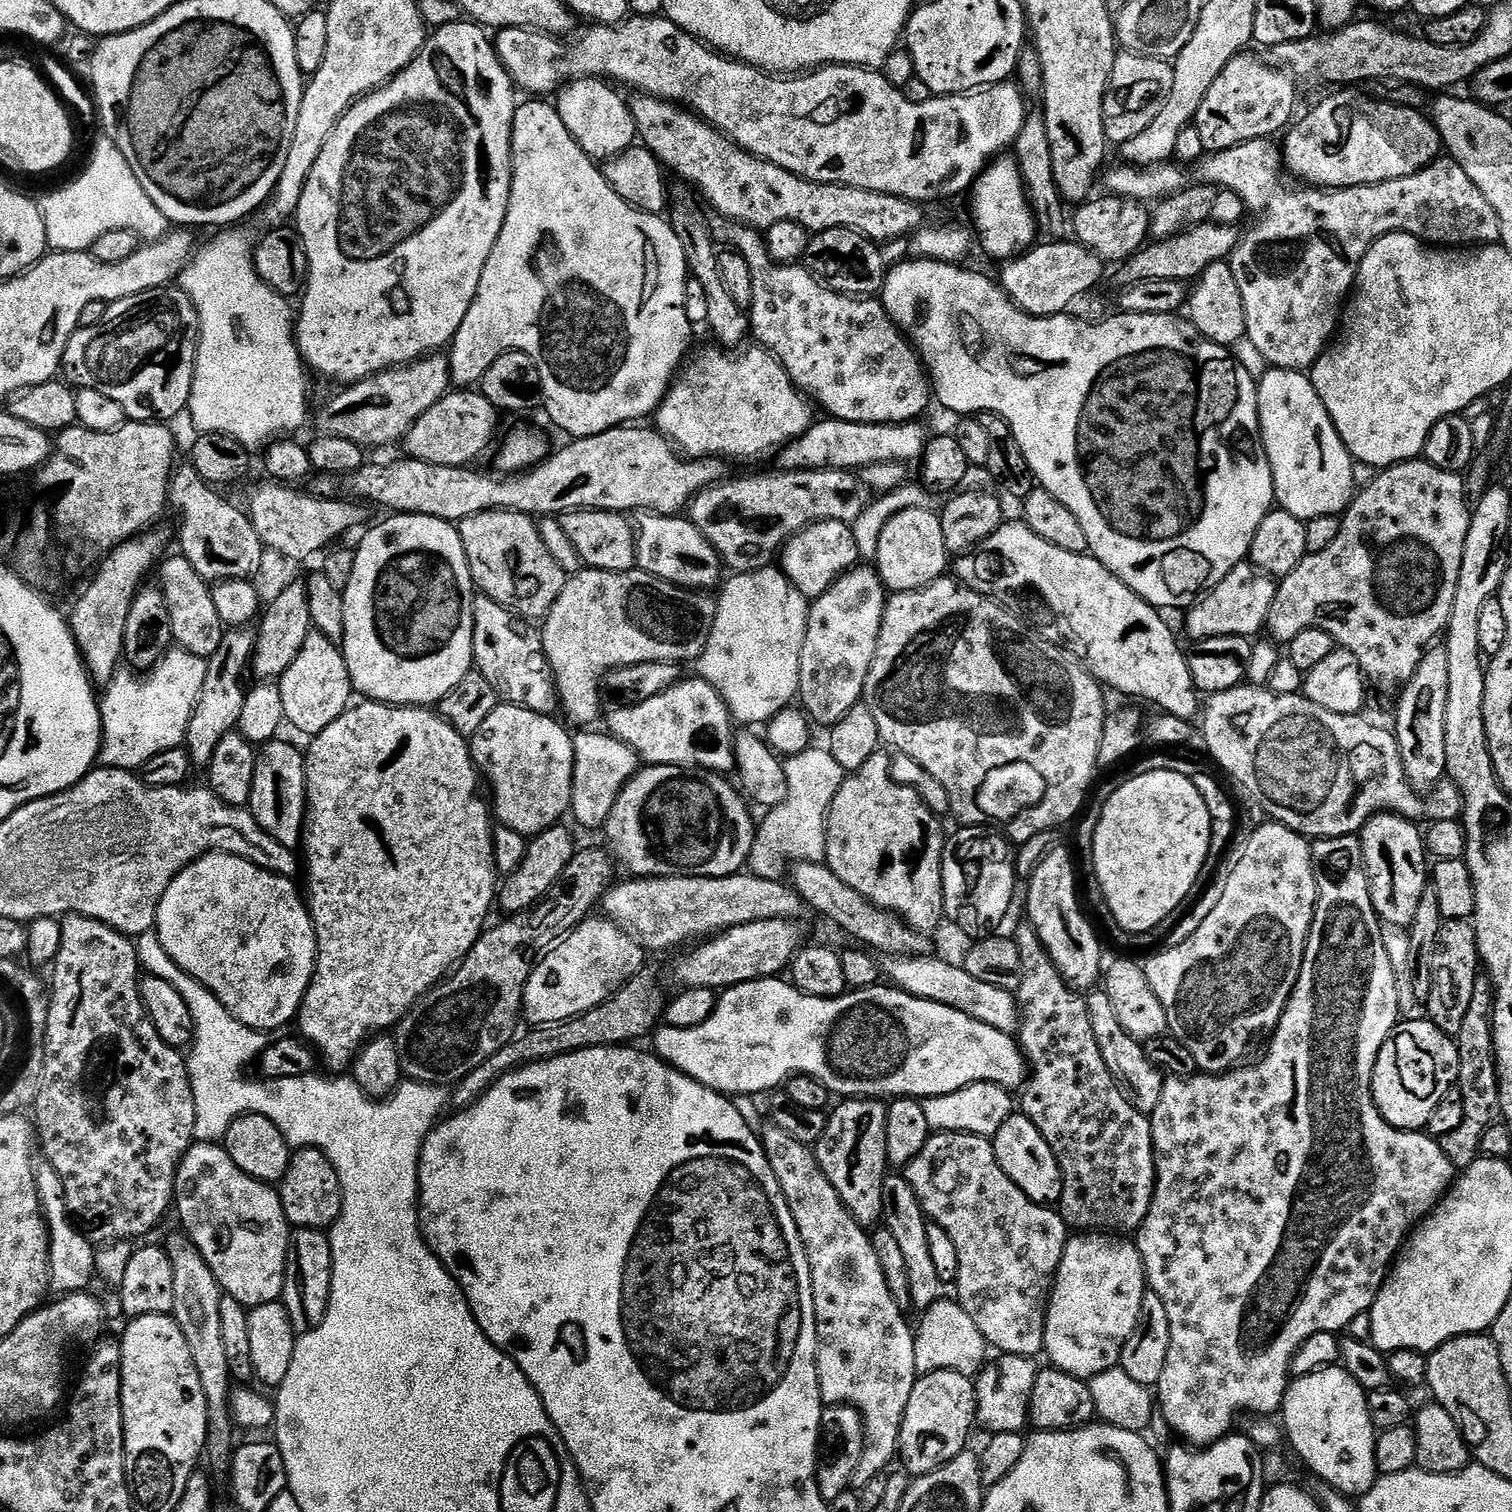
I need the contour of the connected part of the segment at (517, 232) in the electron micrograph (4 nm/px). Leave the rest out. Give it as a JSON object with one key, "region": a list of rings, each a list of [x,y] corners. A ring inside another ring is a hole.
{"region":[[[528,98],[525,104],[523,101],[517,107],[514,114],[512,193],[506,222],[502,226],[502,234],[483,268],[478,294],[472,300],[470,310],[450,345],[448,352],[449,379],[455,387],[473,387],[484,379],[486,370],[502,354],[520,352],[533,358],[534,364],[538,366],[540,391],[543,396],[542,408],[548,411],[549,418],[568,435],[568,438],[597,436],[611,428],[643,421],[640,420],[643,416],[651,417],[660,407],[665,394],[677,379],[678,373],[689,355],[688,347],[692,344],[692,332],[694,332],[694,326],[686,314],[686,286],[689,279],[686,254],[682,250],[682,242],[678,242],[678,234],[674,234],[671,223],[663,215],[639,212],[622,198],[618,198],[618,194],[614,194],[614,190],[606,182],[597,161],[585,154],[582,146],[578,146],[578,142],[574,142],[570,130],[566,130],[566,122],[562,122],[555,103],[544,98]],[[624,383],[628,383],[628,388],[620,388],[620,384]]]}

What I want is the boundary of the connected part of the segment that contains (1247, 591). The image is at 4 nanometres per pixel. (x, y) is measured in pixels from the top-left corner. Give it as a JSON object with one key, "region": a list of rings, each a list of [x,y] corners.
{"region":[[[1245,562],[1234,566],[1218,586],[1214,586],[1212,591],[1201,596],[1191,608],[1187,609],[1188,616],[1188,636],[1189,641],[1209,640],[1219,636],[1246,636],[1249,638],[1259,637],[1265,631],[1270,614],[1270,606],[1274,606],[1274,594],[1276,593],[1277,581],[1266,575],[1262,570],[1258,570],[1252,563]]]}

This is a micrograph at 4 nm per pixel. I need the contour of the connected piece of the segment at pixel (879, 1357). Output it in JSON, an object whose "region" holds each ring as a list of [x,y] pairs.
{"region":[[[775,1126],[765,1127],[762,1143],[810,1262],[820,1398],[828,1406],[857,1408],[864,1420],[862,1459],[852,1479],[852,1488],[859,1490],[870,1478],[885,1475],[900,1451],[902,1418],[918,1379],[914,1328],[904,1321],[905,1313],[886,1286],[871,1235],[848,1213],[830,1178],[822,1174],[815,1151]]]}

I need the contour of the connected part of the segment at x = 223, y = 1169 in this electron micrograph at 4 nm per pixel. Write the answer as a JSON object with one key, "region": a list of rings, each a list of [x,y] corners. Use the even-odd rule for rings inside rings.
{"region":[[[196,1142],[189,1148],[188,1153],[180,1160],[180,1168],[176,1171],[176,1194],[174,1197],[175,1211],[180,1211],[180,1220],[184,1223],[183,1231],[194,1242],[194,1246],[202,1254],[202,1258],[206,1258],[206,1266],[210,1266],[210,1270],[214,1270],[214,1278],[218,1278],[220,1283],[220,1291],[225,1296],[236,1299],[241,1306],[247,1310],[257,1308],[258,1306],[266,1306],[267,1304],[277,1303],[284,1295],[284,1275],[286,1274],[286,1266],[288,1265],[288,1241],[290,1239],[290,1225],[286,1214],[282,1210],[282,1202],[280,1201],[280,1193],[273,1185],[263,1184],[261,1180],[250,1178],[250,1174],[246,1174],[242,1170],[238,1170],[238,1166],[234,1166],[234,1158],[230,1158],[230,1154],[223,1146],[216,1142]]]}

